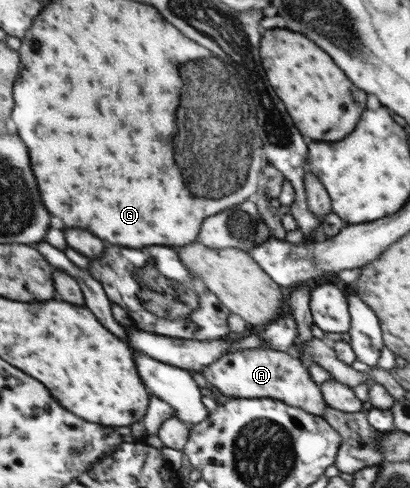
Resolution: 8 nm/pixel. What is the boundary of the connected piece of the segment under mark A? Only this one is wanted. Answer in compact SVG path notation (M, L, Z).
M266 346L237 350L215 359L199 373L204 376L208 387L217 388L217 392L228 398L270 398L300 408L307 414L324 416L326 404L320 388L311 380L307 367L301 366L291 352L277 352Z

